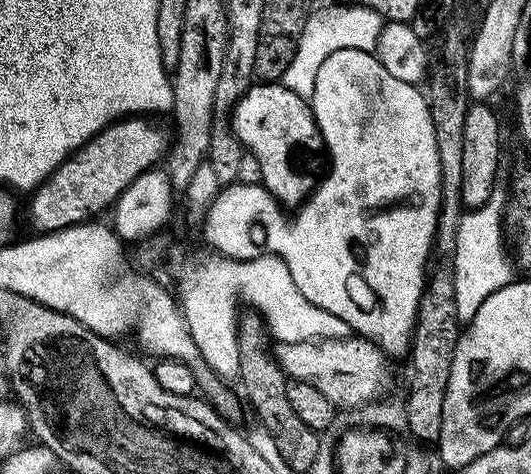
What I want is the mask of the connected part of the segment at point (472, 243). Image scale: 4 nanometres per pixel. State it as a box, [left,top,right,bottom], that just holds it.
[451,188,515,326]

